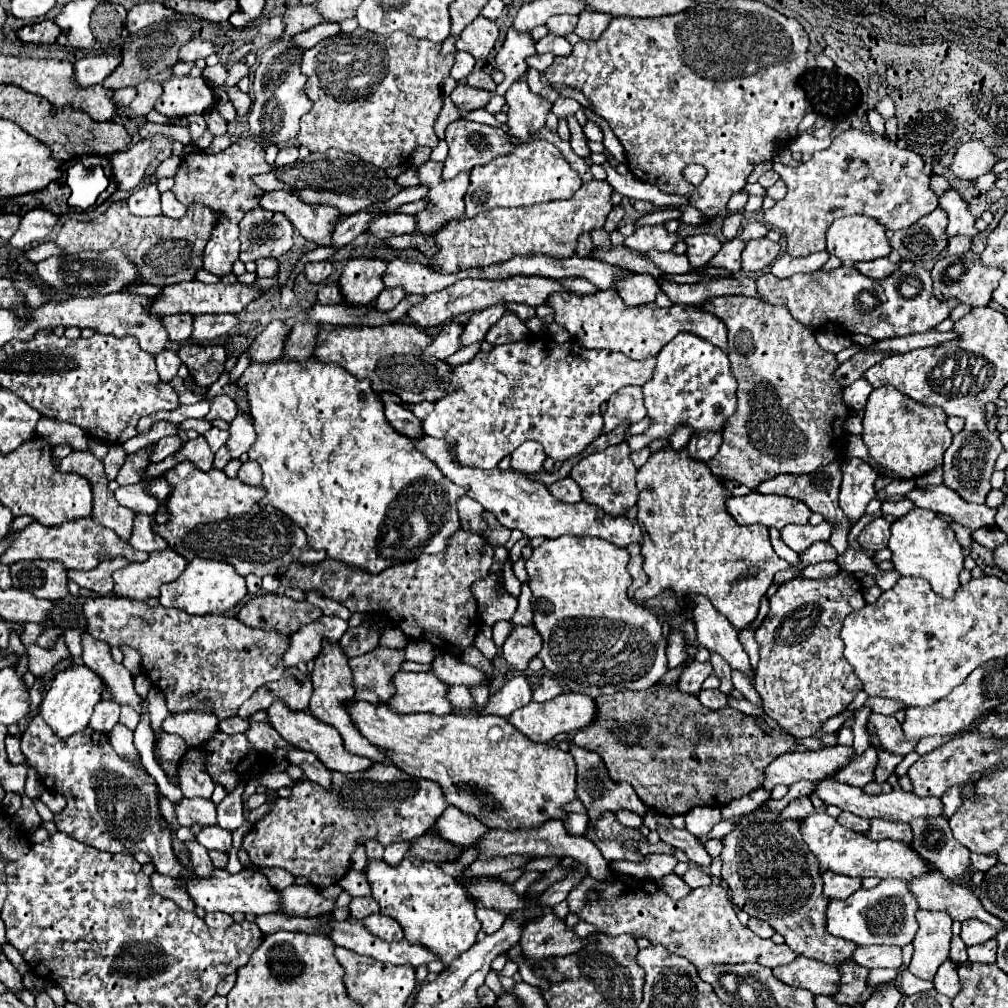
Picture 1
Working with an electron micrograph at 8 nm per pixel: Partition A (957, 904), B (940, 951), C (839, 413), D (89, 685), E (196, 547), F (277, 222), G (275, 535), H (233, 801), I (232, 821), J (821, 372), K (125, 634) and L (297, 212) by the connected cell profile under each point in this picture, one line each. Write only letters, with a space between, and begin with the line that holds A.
A
B
C J
D
E G
F
H I
K
L

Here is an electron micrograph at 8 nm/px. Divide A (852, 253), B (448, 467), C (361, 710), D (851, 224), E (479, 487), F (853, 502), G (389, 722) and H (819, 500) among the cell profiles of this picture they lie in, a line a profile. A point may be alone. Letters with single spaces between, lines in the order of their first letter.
A D
B E
C G
F
H

